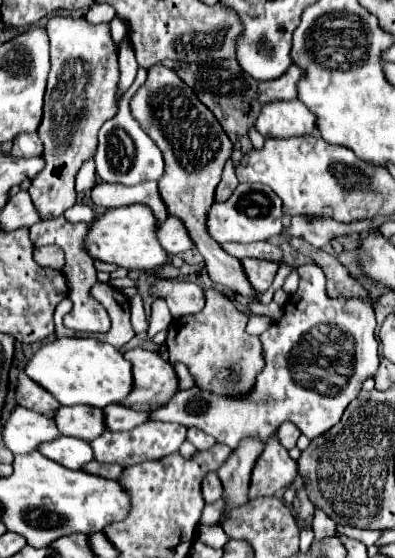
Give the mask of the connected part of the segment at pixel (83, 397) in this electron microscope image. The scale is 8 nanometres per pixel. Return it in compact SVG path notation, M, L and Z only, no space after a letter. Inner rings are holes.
M56 337L44 343L26 363L26 375L44 387L60 405L106 405L124 399L132 389L132 365L118 349L92 337Z

